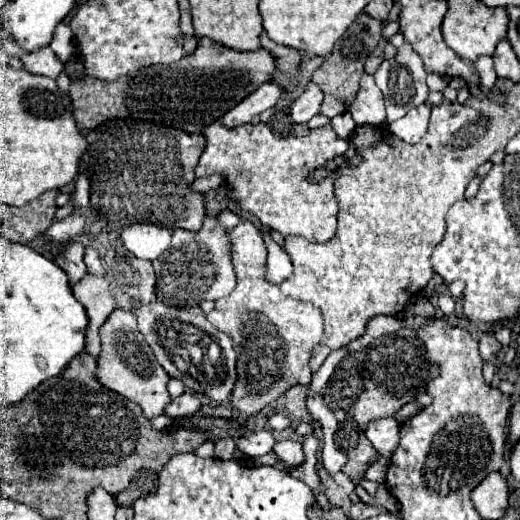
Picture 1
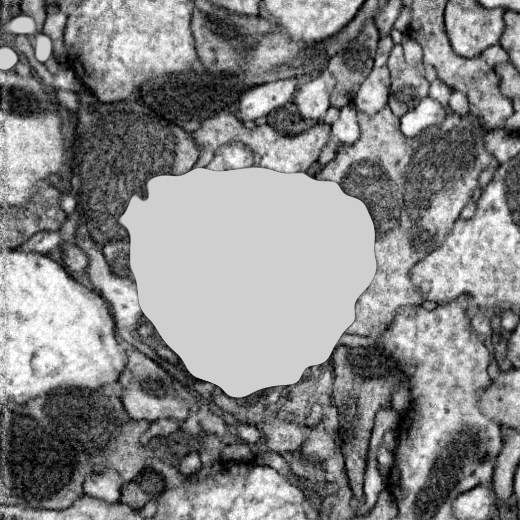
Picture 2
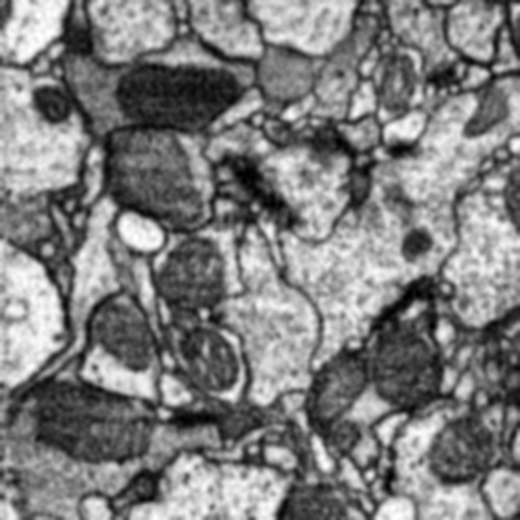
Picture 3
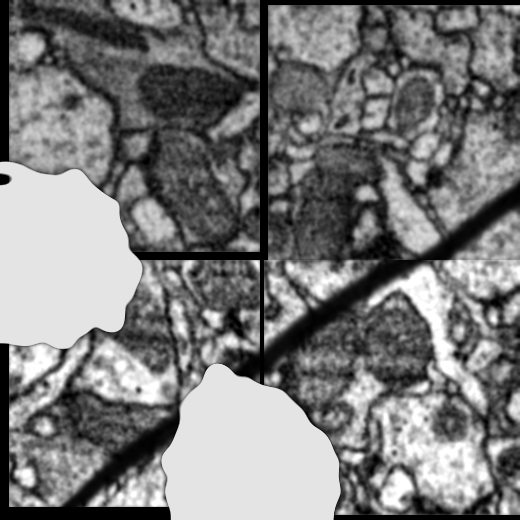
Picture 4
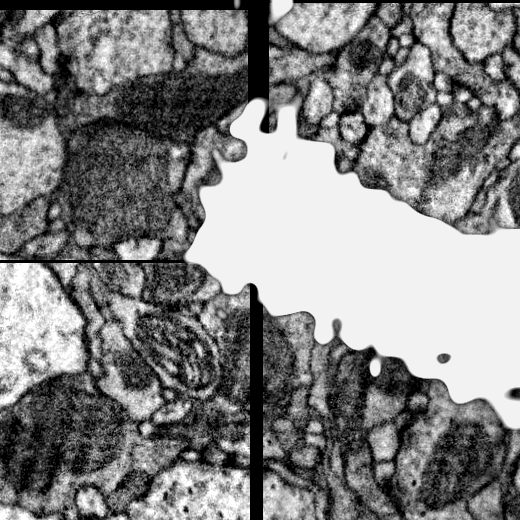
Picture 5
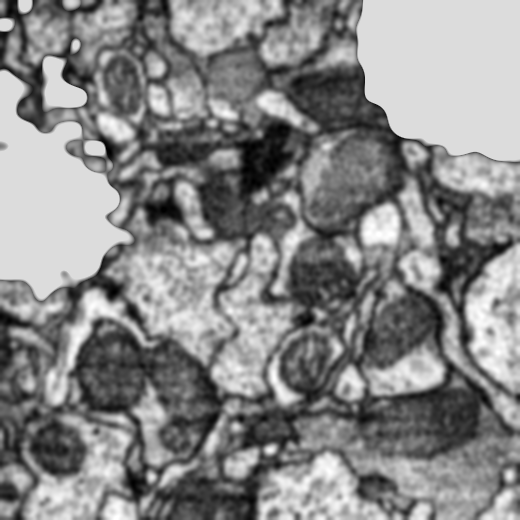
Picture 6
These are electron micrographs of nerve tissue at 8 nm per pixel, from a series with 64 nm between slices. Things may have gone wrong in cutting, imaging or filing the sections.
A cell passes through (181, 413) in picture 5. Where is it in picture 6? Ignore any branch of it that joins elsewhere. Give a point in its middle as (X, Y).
(350, 388)

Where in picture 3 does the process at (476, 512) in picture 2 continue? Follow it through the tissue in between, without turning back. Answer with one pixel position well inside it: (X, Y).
(505, 486)

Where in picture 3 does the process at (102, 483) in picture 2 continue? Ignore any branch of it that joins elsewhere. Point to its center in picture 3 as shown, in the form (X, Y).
(99, 515)

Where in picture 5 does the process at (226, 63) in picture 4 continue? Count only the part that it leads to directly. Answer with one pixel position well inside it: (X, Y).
(218, 22)

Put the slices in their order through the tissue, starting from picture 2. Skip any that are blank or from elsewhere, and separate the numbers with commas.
2, 5, 1, 3, 6, 4

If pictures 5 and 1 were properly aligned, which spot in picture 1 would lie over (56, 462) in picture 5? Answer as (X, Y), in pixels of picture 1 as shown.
(66, 460)

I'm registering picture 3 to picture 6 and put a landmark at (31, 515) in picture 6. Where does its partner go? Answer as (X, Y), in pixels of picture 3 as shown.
(488, 515)

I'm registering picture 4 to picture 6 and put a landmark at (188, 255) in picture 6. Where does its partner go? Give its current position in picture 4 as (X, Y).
(351, 272)

